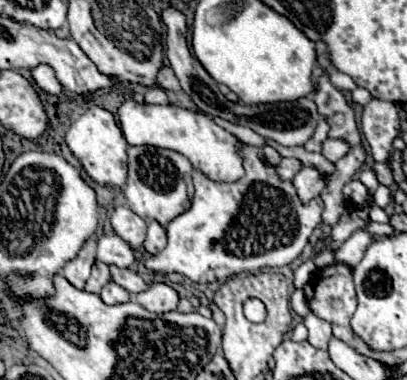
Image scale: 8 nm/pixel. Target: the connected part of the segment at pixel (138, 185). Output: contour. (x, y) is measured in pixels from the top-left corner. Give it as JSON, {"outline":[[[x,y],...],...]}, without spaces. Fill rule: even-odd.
{"outline":[[[131,146],[125,200],[129,208],[141,218],[151,218],[157,220],[161,226],[167,226],[173,218],[177,218],[191,206],[193,200],[191,172],[193,166],[183,154],[155,146]]]}

